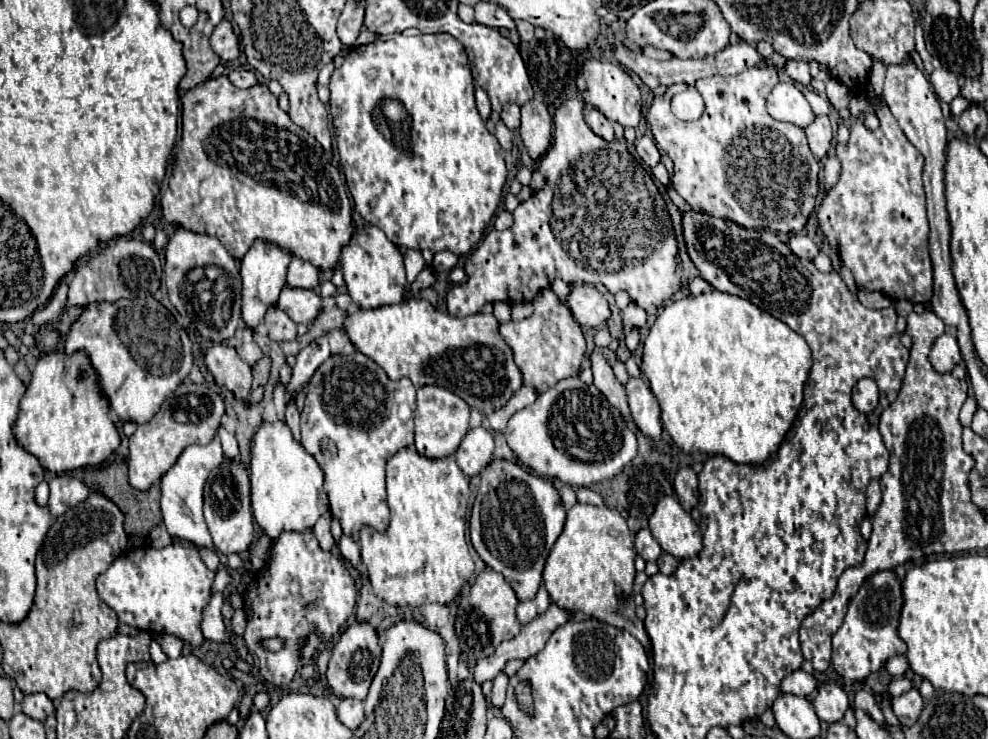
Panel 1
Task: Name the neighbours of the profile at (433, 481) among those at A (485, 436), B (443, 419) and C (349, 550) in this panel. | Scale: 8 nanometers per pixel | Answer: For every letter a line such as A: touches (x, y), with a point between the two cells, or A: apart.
A: touches (461, 468)
B: touches (429, 455)
C: touches (360, 551)

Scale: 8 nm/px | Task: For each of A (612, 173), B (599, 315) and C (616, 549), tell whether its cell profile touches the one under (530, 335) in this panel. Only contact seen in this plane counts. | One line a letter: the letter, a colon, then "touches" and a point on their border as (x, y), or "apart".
A: touches (539, 291)
B: touches (571, 314)
C: apart

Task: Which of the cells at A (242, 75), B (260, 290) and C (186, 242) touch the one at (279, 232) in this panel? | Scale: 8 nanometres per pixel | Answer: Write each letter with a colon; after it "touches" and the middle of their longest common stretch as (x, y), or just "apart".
A: touches (241, 88)
B: touches (268, 241)
C: touches (211, 236)

